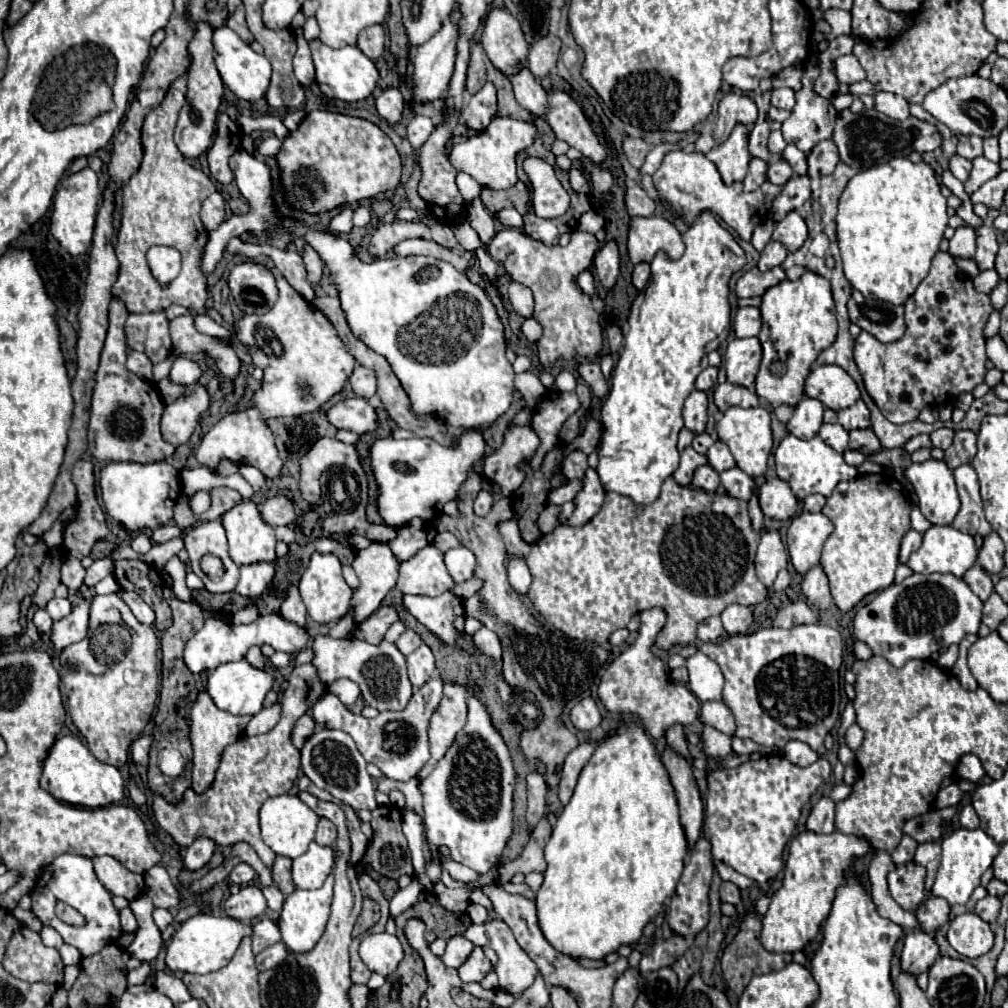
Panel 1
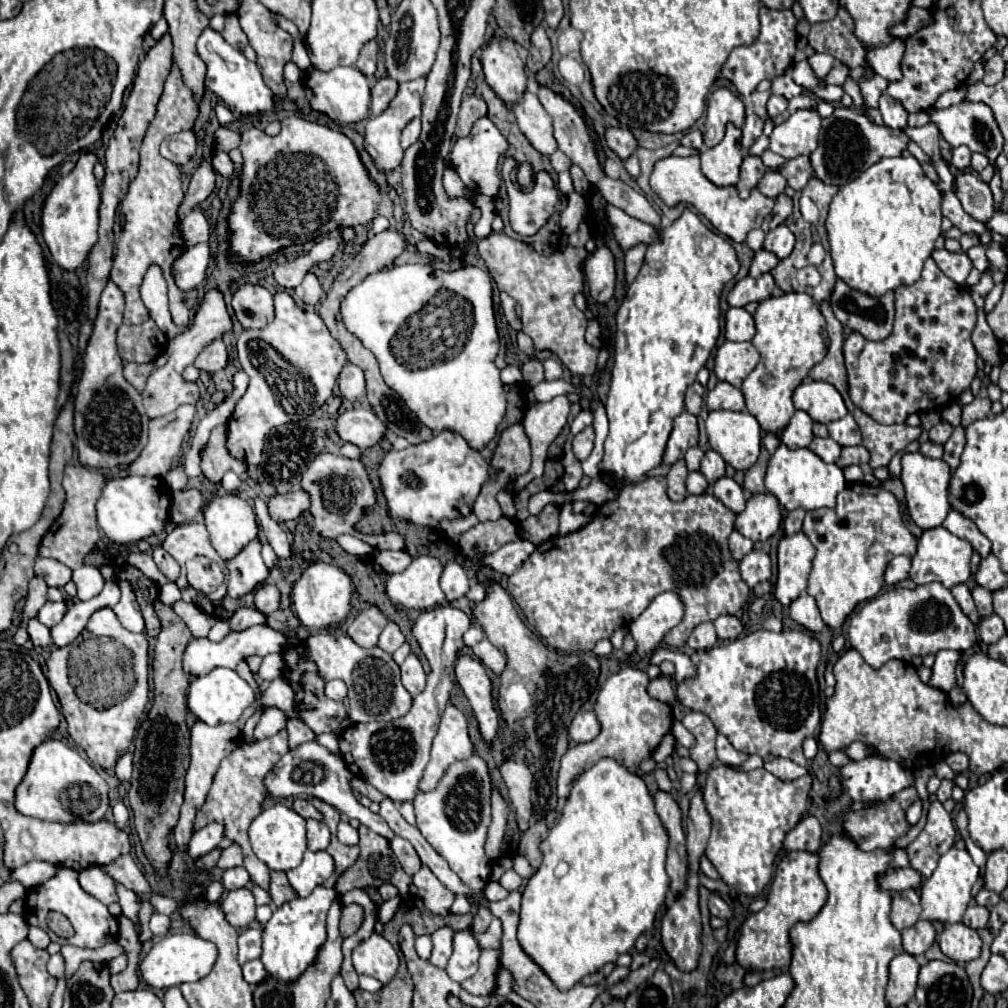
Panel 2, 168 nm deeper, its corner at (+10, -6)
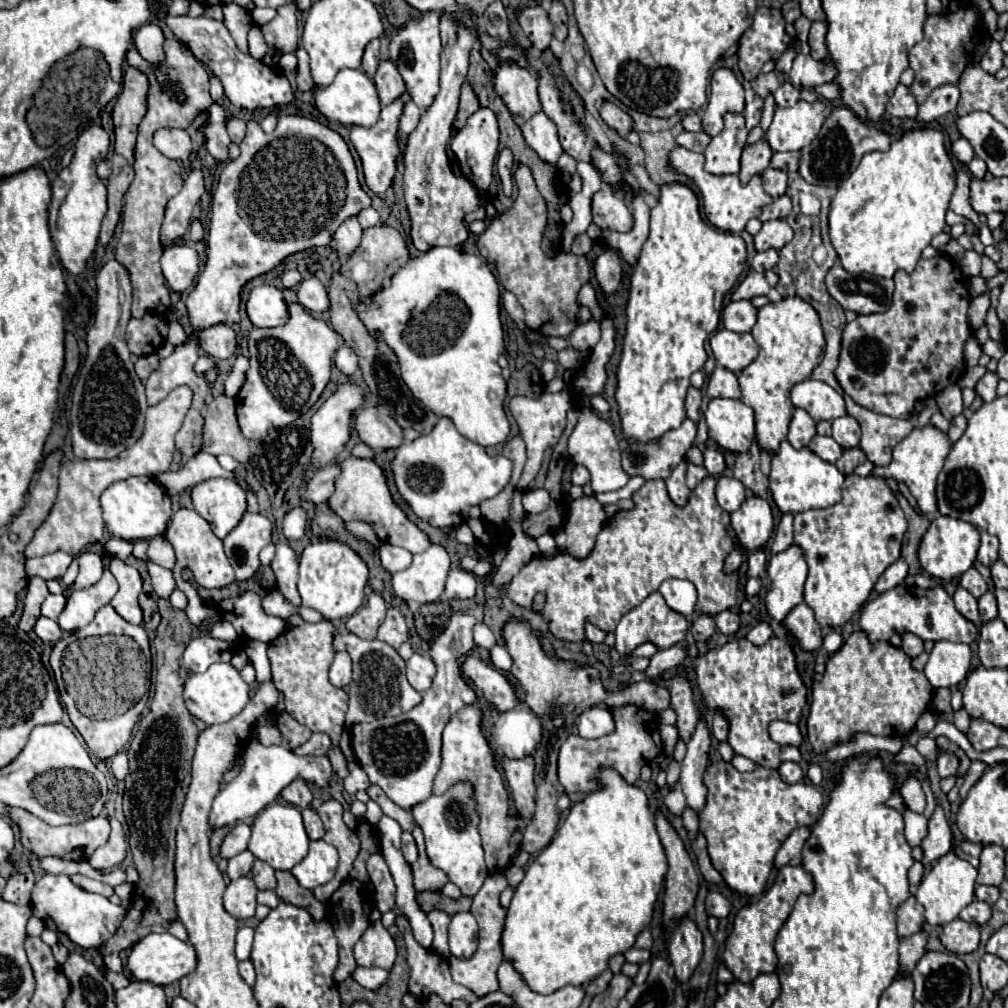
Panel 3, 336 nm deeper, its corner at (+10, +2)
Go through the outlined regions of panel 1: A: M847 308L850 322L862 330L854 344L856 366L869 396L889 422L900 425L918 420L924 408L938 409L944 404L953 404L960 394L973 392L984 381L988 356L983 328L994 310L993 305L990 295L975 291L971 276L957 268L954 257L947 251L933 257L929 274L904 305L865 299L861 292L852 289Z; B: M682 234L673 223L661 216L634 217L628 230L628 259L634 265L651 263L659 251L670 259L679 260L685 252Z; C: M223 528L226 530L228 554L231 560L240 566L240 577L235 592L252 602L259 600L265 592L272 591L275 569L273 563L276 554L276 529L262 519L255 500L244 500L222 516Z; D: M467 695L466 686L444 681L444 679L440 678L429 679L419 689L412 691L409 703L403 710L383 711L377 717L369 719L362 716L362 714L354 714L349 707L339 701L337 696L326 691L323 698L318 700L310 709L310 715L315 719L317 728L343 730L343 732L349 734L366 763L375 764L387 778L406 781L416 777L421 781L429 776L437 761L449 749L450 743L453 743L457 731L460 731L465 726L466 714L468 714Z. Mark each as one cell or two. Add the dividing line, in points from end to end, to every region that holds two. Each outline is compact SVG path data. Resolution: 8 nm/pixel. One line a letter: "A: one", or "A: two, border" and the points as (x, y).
A: two, border (904, 305), (903, 319), (905, 331), (895, 341), (882, 343), (868, 331), (862, 331)
B: one
C: two, border (272, 564), (270, 562), (255, 562), (240, 566)
D: two, border (444, 681), (440, 701), (428, 720), (426, 734), (429, 758), (416, 773), (416, 776)

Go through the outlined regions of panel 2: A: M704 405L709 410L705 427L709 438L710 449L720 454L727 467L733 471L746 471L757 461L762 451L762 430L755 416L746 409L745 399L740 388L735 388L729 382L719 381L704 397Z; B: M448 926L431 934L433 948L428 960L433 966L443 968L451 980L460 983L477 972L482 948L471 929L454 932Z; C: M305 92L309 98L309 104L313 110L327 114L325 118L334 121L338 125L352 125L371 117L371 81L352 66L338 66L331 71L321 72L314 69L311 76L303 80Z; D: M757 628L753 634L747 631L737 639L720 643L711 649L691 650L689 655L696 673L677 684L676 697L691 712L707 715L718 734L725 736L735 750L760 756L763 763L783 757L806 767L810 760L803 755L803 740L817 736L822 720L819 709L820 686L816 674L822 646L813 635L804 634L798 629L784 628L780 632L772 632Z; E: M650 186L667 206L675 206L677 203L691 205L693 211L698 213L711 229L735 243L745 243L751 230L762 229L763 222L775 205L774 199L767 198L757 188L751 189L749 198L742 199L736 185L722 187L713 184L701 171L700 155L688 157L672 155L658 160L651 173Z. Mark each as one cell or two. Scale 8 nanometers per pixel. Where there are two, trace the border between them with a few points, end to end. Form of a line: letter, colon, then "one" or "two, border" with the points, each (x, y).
A: two, border (745, 409), (717, 409), (709, 411)
B: two, border (454, 932), (450, 956), (444, 969)
C: one
D: one
E: one

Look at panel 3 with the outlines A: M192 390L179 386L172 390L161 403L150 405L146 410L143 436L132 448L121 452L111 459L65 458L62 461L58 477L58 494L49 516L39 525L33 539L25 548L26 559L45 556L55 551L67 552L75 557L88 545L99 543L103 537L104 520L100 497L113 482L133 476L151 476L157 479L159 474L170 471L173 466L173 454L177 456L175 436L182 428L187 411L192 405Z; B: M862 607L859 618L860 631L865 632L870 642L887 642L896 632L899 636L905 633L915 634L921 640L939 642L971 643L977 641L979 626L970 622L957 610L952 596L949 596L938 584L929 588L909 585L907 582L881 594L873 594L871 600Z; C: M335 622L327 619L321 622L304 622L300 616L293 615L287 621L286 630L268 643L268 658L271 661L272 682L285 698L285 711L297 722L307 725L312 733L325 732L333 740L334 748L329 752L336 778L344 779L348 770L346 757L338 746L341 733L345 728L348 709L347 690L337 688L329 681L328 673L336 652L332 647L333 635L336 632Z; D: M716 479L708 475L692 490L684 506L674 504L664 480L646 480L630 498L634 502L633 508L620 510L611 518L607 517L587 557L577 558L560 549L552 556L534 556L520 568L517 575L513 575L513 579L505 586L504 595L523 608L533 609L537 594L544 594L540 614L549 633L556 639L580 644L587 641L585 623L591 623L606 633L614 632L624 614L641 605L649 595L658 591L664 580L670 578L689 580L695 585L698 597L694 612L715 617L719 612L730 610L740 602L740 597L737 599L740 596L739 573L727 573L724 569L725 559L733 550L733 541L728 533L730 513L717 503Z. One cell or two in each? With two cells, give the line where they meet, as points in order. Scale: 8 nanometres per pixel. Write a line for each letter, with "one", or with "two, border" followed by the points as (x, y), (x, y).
A: one
B: one
C: one
D: one

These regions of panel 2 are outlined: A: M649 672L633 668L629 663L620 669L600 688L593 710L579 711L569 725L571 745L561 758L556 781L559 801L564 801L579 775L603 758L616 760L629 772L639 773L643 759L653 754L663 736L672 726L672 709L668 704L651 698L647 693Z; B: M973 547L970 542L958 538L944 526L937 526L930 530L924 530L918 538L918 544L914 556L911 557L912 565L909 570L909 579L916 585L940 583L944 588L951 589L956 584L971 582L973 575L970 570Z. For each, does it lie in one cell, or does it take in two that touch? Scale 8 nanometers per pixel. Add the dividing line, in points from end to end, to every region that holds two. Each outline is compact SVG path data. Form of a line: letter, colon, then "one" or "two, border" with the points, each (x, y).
A: two, border (593, 710), (600, 726), (600, 732), (588, 741), (571, 743)
B: one

